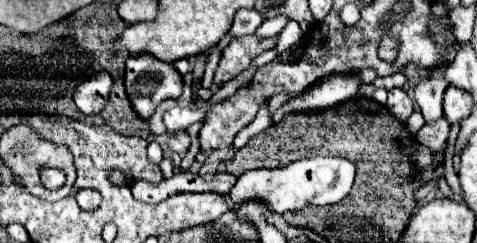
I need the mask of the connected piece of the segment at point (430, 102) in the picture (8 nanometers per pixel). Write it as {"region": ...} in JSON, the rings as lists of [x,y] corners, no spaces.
{"region":[[[445,66],[431,70],[427,78],[423,78],[415,86],[415,100],[427,122],[439,120],[443,116],[443,92],[449,84],[445,82]]]}

